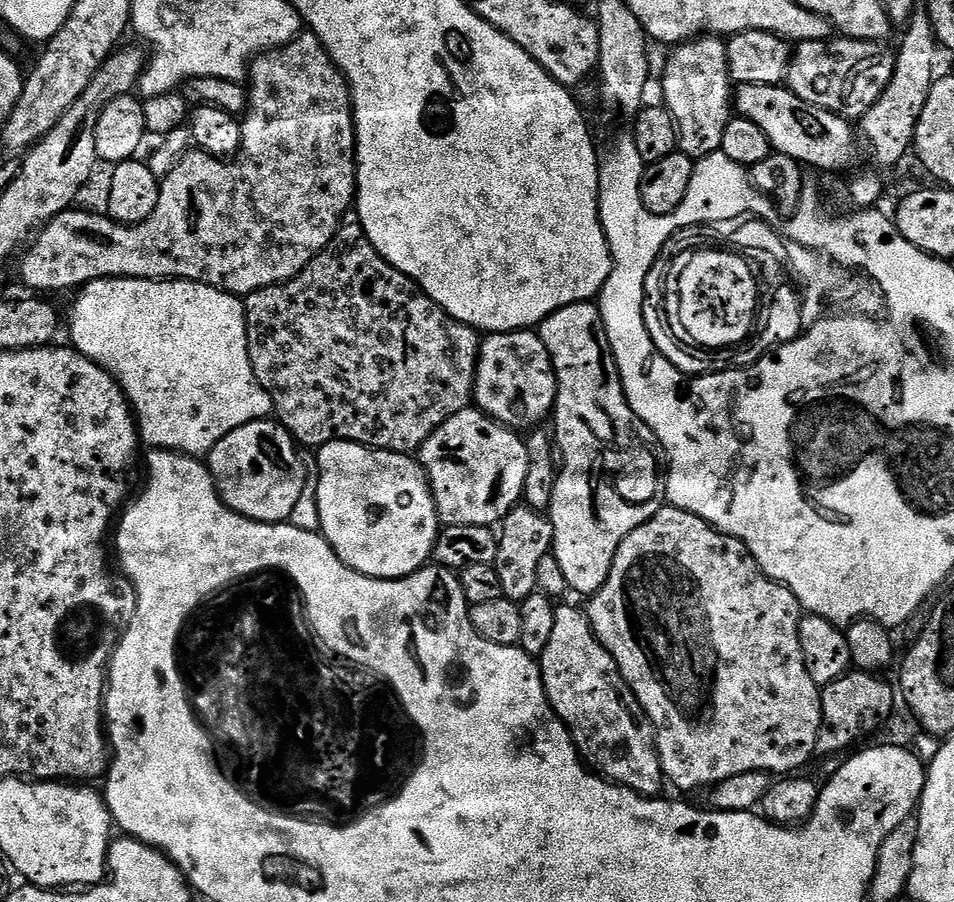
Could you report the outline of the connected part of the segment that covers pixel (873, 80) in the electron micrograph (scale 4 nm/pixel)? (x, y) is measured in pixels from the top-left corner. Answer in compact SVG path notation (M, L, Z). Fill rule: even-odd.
M847 38L799 41L788 59L786 86L810 106L830 110L849 122L859 121L878 102L894 74L896 54L888 46L878 40Z

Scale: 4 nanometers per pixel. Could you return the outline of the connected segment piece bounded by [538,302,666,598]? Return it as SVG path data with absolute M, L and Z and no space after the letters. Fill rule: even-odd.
M592 302L566 306L539 324L538 335L552 355L552 365L556 371L554 444L562 461L550 509L554 526L551 555L558 558L558 566L562 566L562 574L566 574L569 589L573 593L581 592L584 598L588 598L606 582L621 542L665 507L666 468L662 463L662 449L656 435L628 404L599 307ZM628 480L648 480L649 492L636 496L634 489L624 488Z

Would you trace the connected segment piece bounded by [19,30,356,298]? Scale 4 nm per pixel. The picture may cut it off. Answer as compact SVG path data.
M311 30L301 31L300 35L280 48L261 52L248 69L246 87L248 106L240 120L240 150L235 156L219 160L199 150L185 152L180 161L160 180L158 206L154 206L154 214L150 214L150 218L146 218L141 224L119 224L107 214L95 216L92 212L76 212L77 210L59 212L49 224L35 233L34 239L23 249L19 257L21 282L26 287L33 288L36 291L33 293L48 294L44 292L64 292L67 288L79 290L85 284L101 280L103 276L125 276L139 280L189 280L243 298L266 286L285 284L287 280L292 280L302 270L306 270L309 262L334 238L347 217L344 215L350 212L356 198L356 123L352 117L352 92L348 88L348 80L340 73L322 42Z

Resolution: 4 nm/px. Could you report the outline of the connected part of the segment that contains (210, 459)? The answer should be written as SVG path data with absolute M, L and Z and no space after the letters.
M269 418L238 426L238 430L226 434L226 438L222 438L222 442L208 453L206 463L216 484L216 492L226 507L263 524L283 524L291 521L294 506L298 506L298 498L302 498L302 490L310 478L309 473L304 473L304 464L296 451L298 445L292 435L275 419Z

